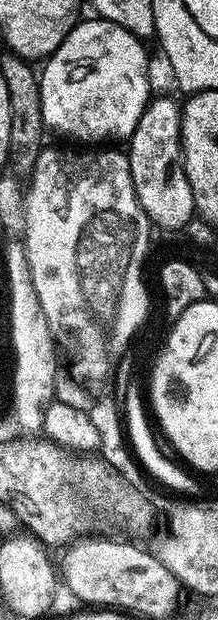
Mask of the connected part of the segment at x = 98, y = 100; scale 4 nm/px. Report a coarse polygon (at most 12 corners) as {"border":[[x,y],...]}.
{"border":[[83,19],[41,65],[42,123],[126,142],[147,45]]}

